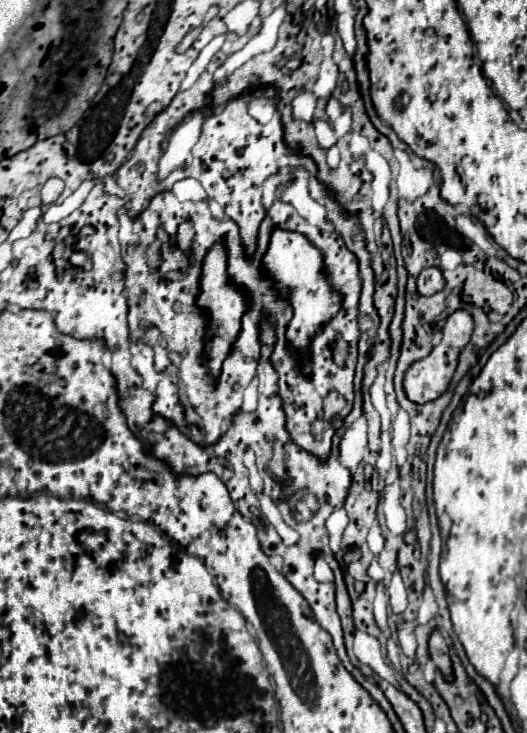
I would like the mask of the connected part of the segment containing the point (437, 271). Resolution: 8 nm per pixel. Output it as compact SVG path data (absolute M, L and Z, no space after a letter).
M435 266L433 268L425 268L417 278L417 290L423 296L431 296L431 294L443 290L443 286L445 286L443 272L441 272L441 268L435 268Z

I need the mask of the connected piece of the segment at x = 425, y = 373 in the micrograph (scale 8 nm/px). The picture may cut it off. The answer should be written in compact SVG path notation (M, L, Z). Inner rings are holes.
M457 310L453 312L445 326L443 326L443 340L439 346L435 346L431 350L431 354L419 362L415 362L407 374L405 374L405 380L403 380L403 386L405 386L405 392L407 392L407 398L413 400L413 402L431 402L435 398L439 398L451 384L451 378L455 374L455 368L457 368L457 358L459 358L459 352L461 348L467 344L471 339L471 332L473 332L473 318L467 310Z

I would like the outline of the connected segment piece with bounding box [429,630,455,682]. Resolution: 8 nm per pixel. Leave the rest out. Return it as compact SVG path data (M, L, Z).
M435 630L431 634L431 640L429 640L429 654L431 654L431 660L433 664L441 670L443 678L447 682L453 682L453 664L451 664L451 658L449 658L449 646L445 642L445 638L441 636L439 630Z

